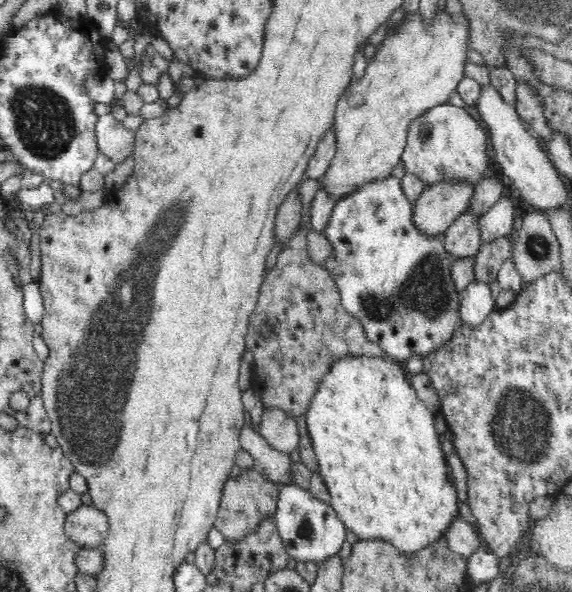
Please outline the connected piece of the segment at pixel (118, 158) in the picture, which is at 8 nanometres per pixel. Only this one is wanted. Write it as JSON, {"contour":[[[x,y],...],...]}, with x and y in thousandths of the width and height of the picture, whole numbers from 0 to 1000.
{"contour":[[[177,191],[166,201],[166,236],[171,258],[182,262],[198,280],[215,279],[236,265],[238,226],[198,191]]]}

